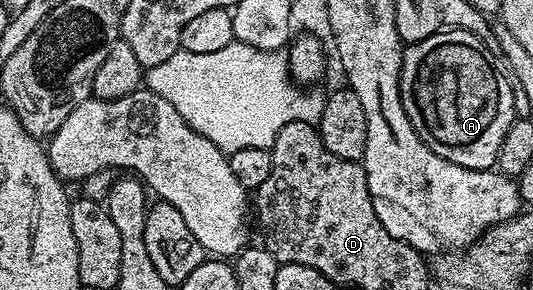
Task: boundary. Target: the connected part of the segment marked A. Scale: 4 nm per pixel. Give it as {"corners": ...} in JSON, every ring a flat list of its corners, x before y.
{"corners":[[442,29,419,43,408,46,401,54,401,102,411,127,435,155,464,169,493,169,507,127,517,117,513,106,514,82,493,66,490,50,471,31]]}

